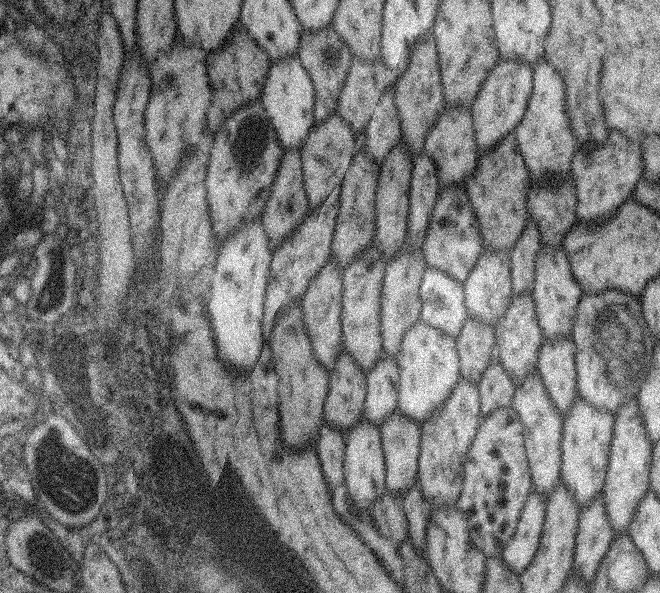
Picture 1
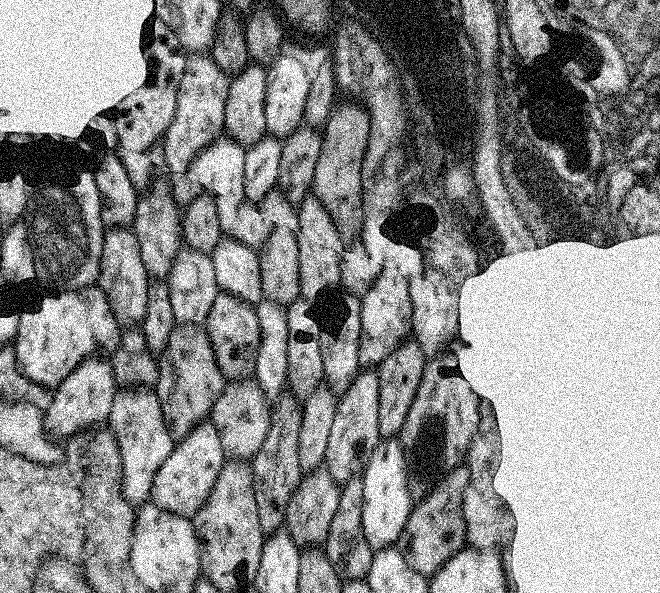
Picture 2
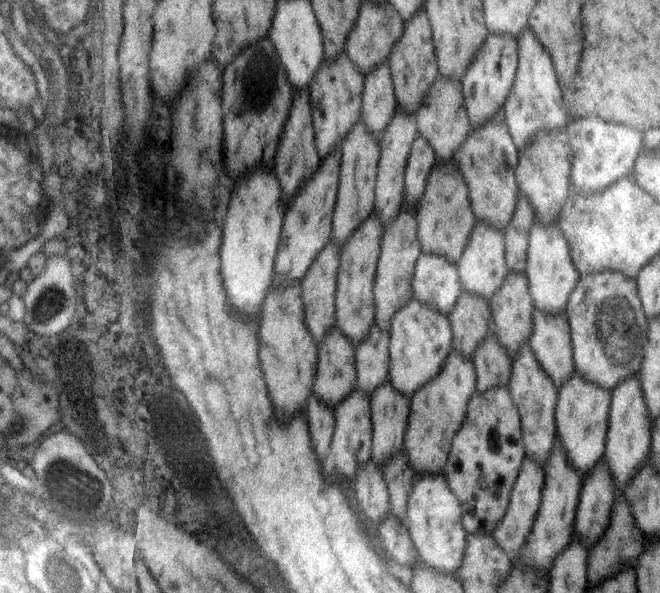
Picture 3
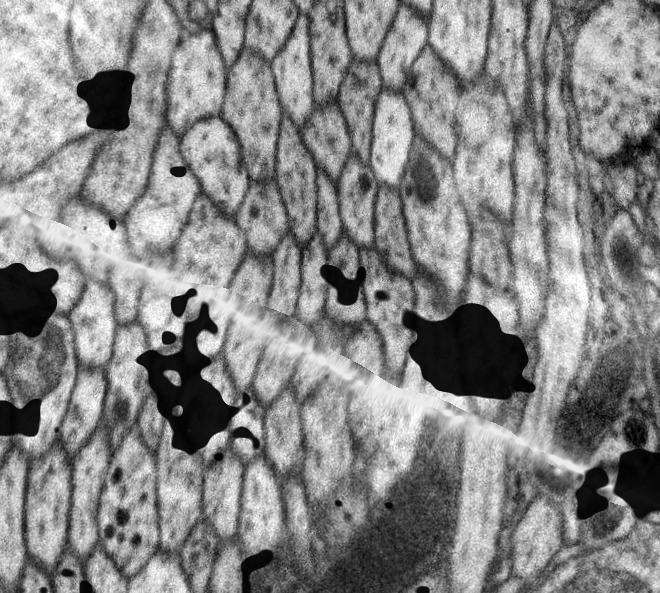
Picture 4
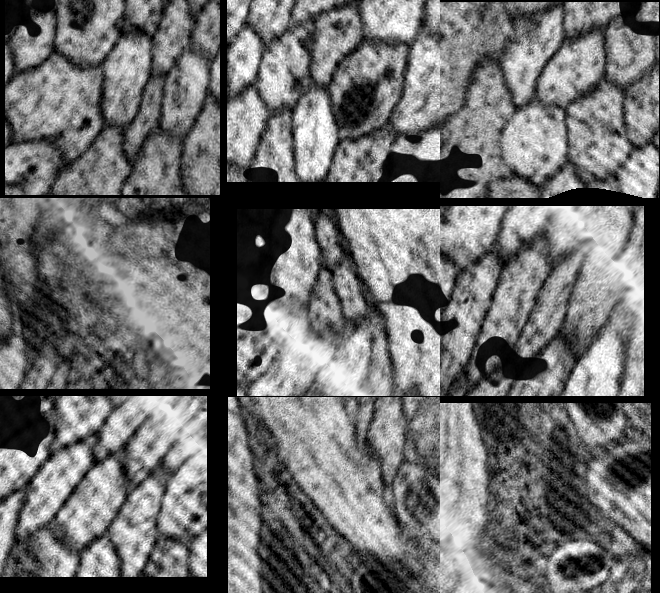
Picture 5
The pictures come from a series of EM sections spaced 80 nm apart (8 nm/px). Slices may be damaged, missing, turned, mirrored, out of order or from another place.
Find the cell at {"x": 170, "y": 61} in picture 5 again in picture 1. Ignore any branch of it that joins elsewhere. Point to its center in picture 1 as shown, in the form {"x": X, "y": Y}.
{"x": 519, "y": 338}

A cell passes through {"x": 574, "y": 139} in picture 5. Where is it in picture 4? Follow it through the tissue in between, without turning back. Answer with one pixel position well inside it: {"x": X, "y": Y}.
{"x": 250, "y": 109}

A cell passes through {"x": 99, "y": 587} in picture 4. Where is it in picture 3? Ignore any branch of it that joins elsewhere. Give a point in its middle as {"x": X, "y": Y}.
{"x": 513, "y": 533}

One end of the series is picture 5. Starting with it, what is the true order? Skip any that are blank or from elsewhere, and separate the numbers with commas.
5, 3, 1, 2, 4

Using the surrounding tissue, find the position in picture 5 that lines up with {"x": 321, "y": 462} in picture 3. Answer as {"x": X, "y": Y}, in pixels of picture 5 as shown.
{"x": 390, "y": 311}

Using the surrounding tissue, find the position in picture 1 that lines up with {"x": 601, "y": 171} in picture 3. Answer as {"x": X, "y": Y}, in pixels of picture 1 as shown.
{"x": 610, "y": 182}

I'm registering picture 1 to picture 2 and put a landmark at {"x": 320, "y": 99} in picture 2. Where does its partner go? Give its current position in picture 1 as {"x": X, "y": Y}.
{"x": 330, "y": 476}

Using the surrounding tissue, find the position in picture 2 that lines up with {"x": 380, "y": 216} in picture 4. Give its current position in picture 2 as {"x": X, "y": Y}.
{"x": 386, "y": 387}

